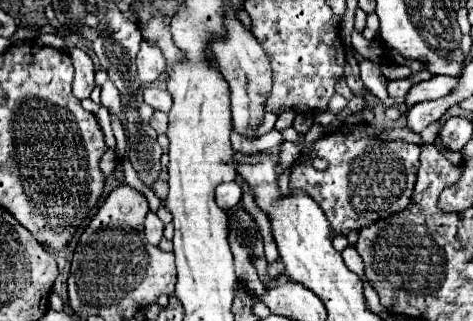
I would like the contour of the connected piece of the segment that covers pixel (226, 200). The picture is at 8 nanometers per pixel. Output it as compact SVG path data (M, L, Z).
M236 181L230 183L222 183L216 187L216 203L222 209L232 209L240 203L242 197L242 187Z

